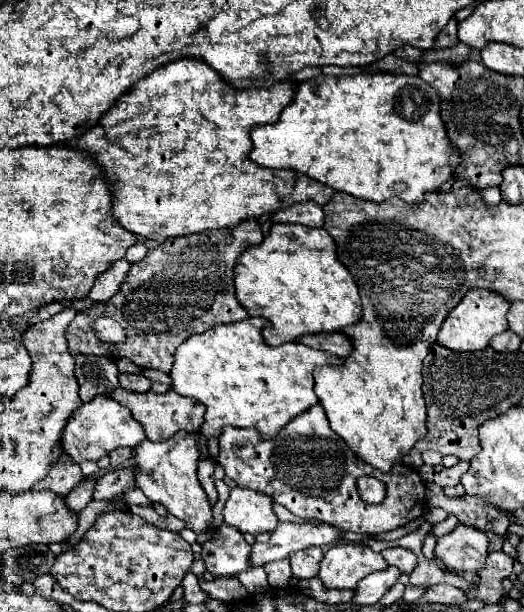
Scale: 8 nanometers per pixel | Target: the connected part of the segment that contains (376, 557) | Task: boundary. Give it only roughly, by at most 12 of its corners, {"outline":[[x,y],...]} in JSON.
{"outline":[[365,544],[325,552],[317,576],[327,588],[355,590],[387,566]]}

